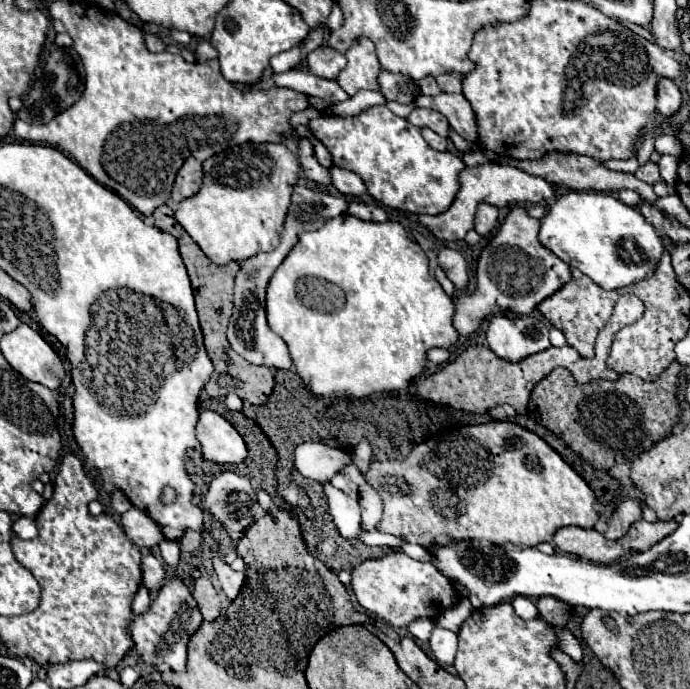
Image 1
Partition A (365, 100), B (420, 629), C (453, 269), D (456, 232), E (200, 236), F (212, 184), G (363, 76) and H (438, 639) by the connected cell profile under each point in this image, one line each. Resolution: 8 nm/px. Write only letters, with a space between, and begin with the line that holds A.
A
B
C
D
E F
G
H

